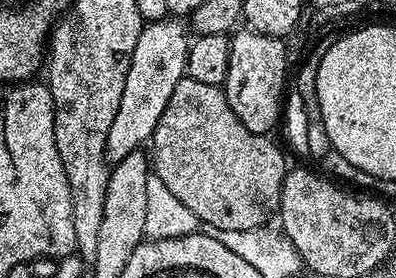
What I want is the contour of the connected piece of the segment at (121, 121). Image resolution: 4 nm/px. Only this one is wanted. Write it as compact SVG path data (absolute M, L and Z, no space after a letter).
M179 18L144 23L137 38L137 46L133 46L133 79L127 83L125 90L121 90L121 106L117 106L117 118L113 118L113 126L109 126L105 149L108 161L125 158L125 154L136 151L150 141L157 122L161 120L161 114L165 112L165 106L169 104L170 95L187 71L187 32L188 25Z

